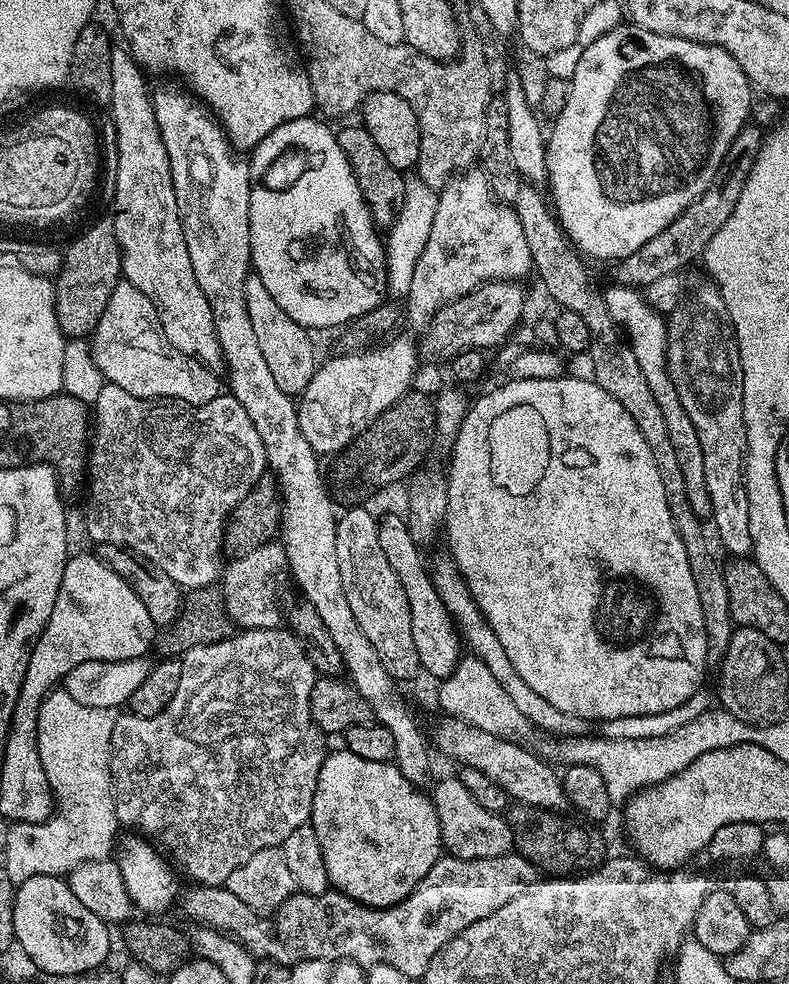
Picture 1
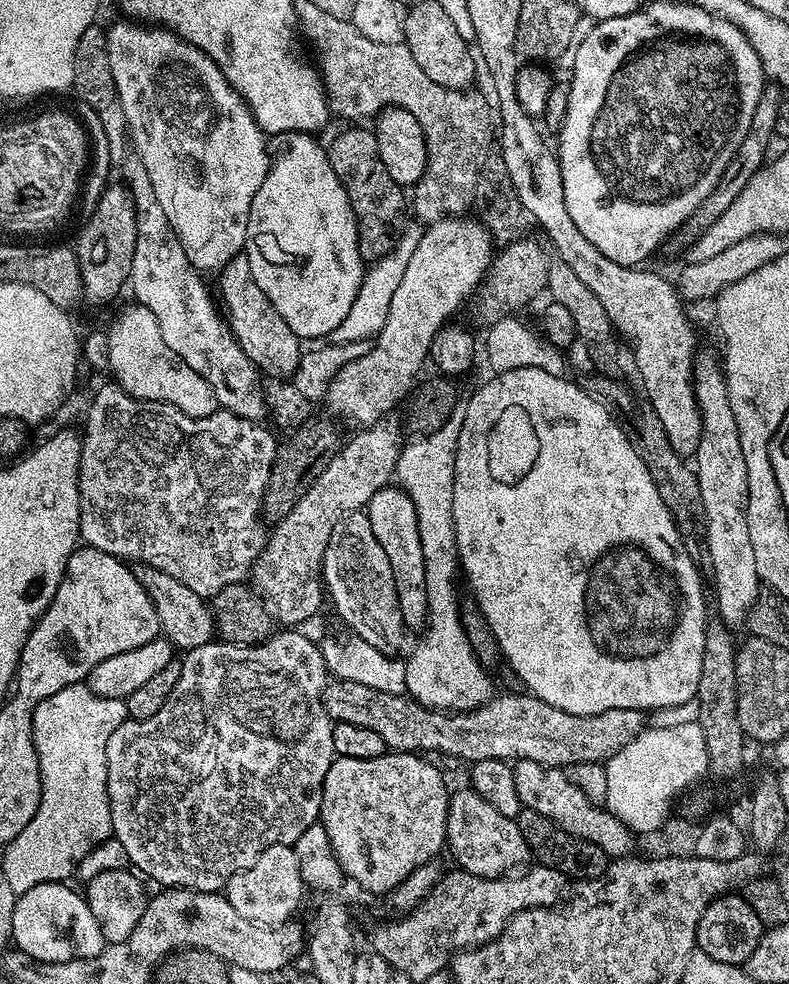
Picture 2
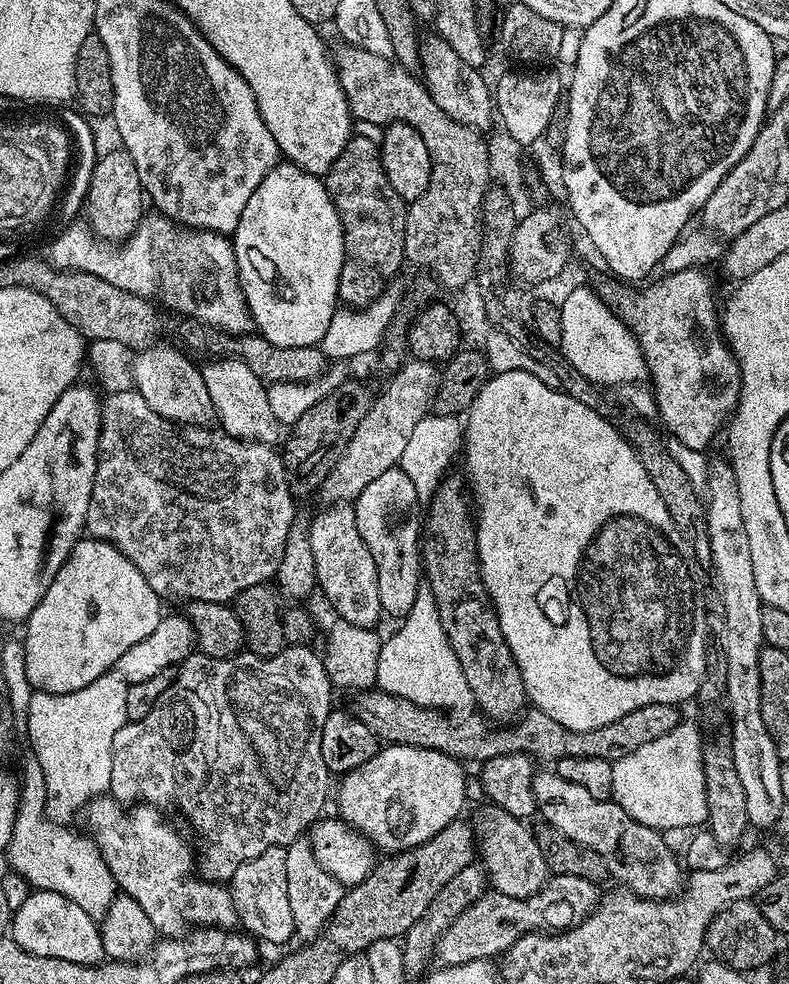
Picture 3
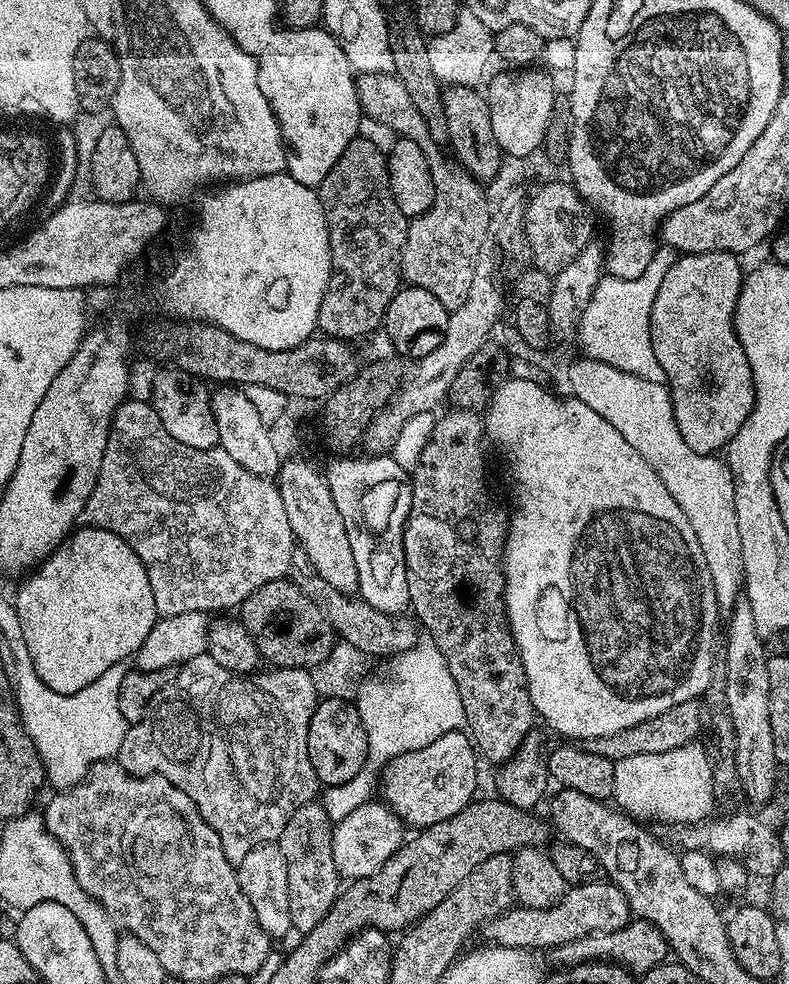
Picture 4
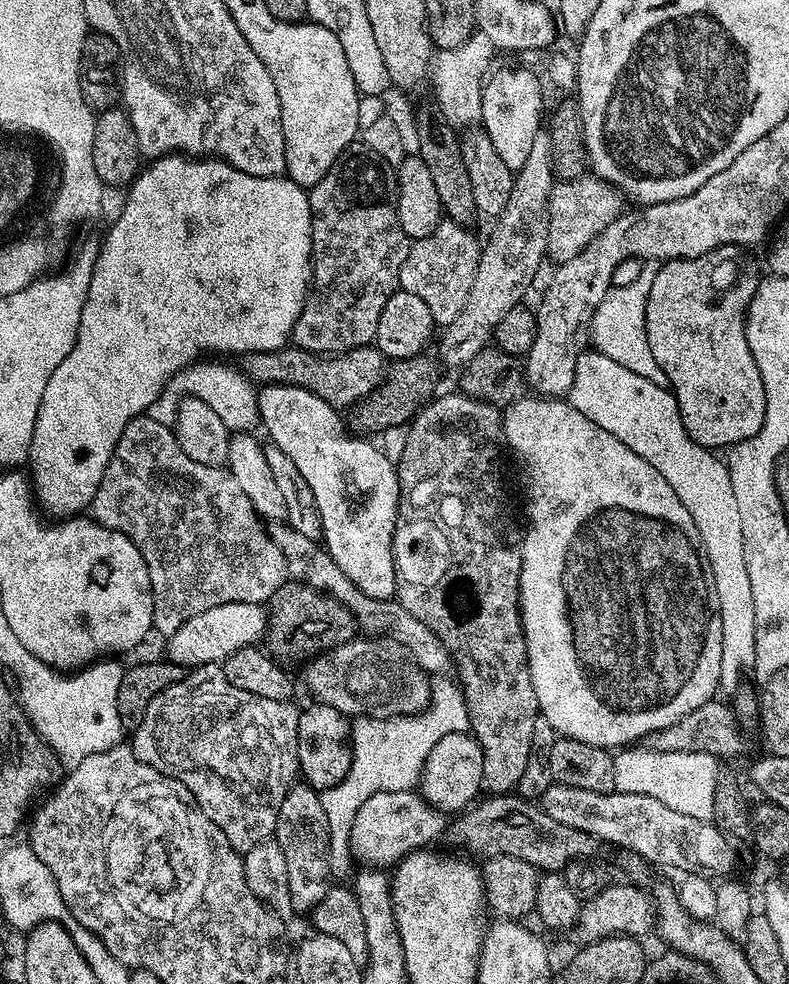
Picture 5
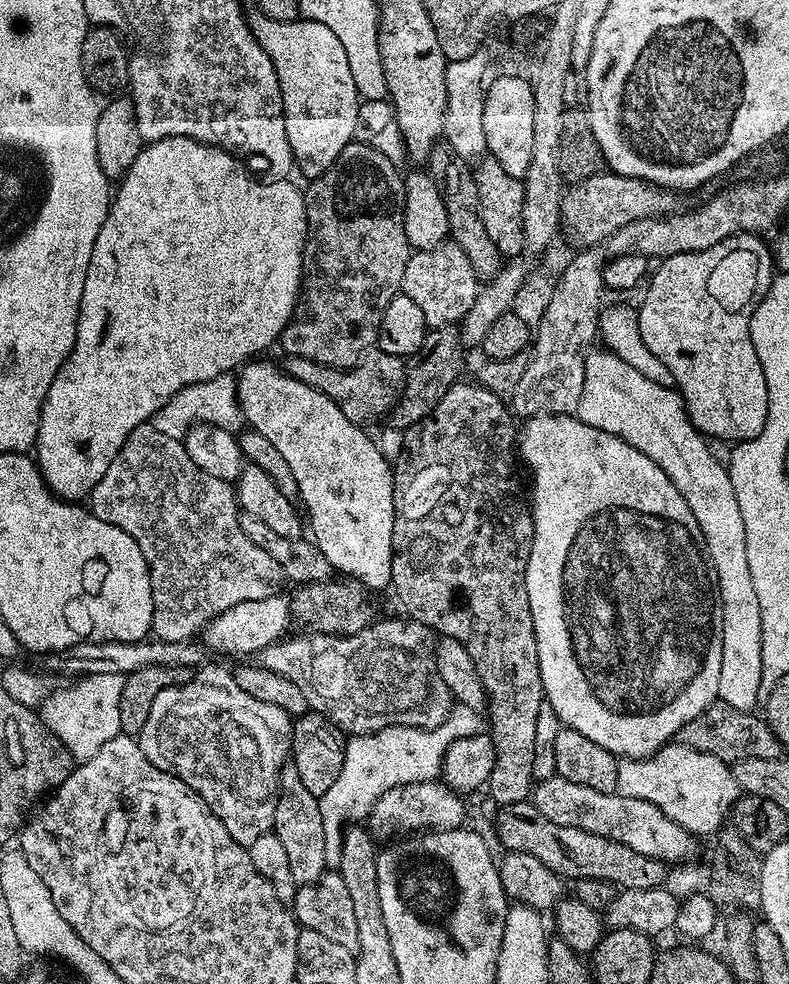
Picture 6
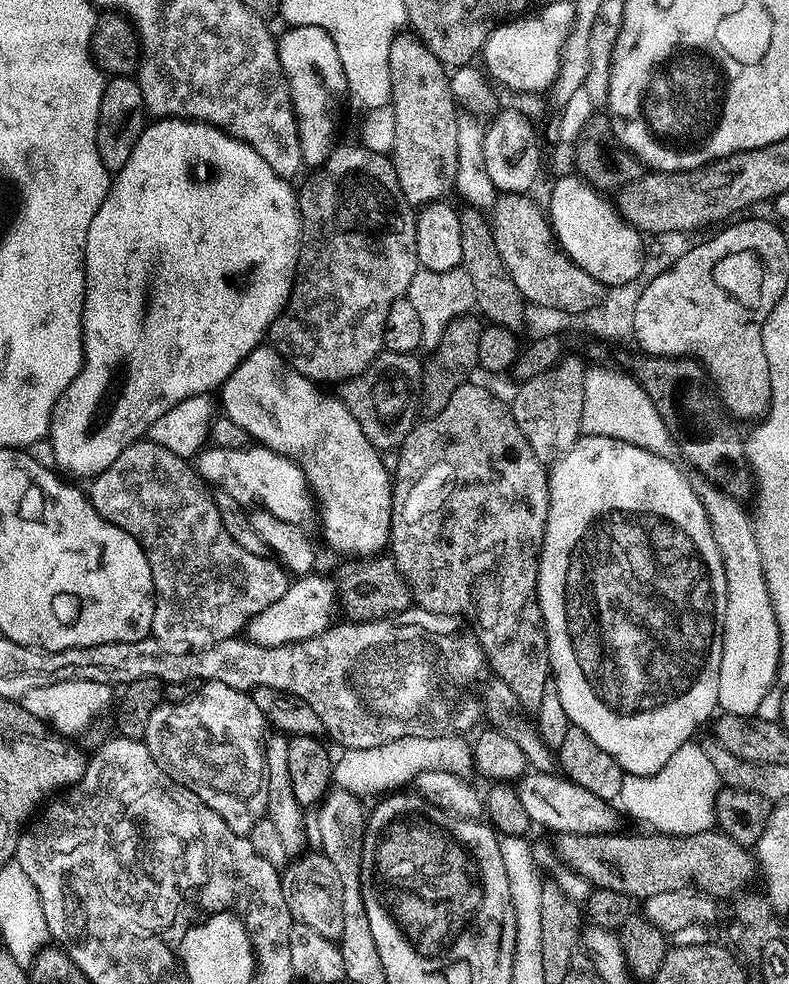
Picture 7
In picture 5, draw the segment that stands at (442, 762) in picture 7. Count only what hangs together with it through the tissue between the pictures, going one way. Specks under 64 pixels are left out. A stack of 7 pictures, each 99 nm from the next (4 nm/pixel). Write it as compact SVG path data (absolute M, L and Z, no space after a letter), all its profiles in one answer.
M436 678L431 681L431 699L428 702L428 707L423 711L408 716L392 716L388 720L377 720L370 716L357 716L351 721L352 725L352 765L350 770L346 770L346 778L342 778L342 782L338 782L338 786L330 786L330 790L320 793L320 801L322 802L322 810L326 814L326 826L328 827L328 833L330 834L330 870L332 871L333 877L337 881L344 882L344 880L353 875L354 872L354 861L352 858L352 851L350 850L350 826L354 826L354 814L358 814L360 807L369 800L374 798L374 794L382 794L383 792L406 792L415 789L420 782L420 771L424 768L426 758L430 754L430 750L434 750L434 746L442 738L446 738L446 734L454 734L455 732L468 732L468 711L466 710L466 702L464 701L463 691L455 679L452 680L440 680L444 678Z

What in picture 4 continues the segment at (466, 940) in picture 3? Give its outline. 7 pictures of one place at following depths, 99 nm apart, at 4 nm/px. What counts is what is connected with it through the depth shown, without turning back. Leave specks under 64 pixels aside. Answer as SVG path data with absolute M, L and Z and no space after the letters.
M593 882L569 887L559 904L551 904L548 908L513 906L483 925L482 933L484 932L485 941L498 946L551 950L583 936L592 936L596 932L613 932L625 928L632 915L633 910L628 905L626 894L622 894L616 884Z

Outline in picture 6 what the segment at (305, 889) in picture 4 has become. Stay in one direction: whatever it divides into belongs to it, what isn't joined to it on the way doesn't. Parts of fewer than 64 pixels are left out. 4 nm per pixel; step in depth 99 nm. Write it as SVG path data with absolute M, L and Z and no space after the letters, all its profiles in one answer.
M291 766L284 767L280 772L280 797L276 800L272 827L286 850L290 861L290 874L294 874L296 885L316 884L329 867L330 857L326 850L328 837L324 831L318 797L310 794L306 786L302 786L298 770Z

